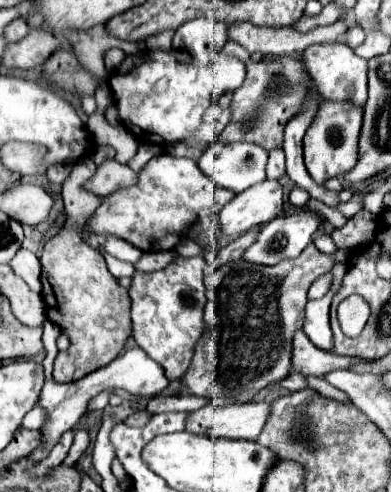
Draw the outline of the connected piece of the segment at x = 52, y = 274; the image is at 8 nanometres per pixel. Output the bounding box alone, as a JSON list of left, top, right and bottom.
[41,157,131,383]

